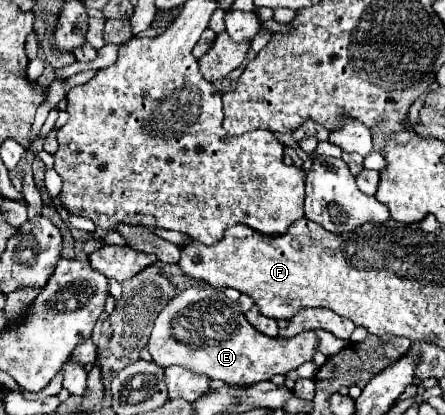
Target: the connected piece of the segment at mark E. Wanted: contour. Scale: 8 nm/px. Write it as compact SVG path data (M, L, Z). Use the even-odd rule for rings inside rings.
M190 287L176 295L156 317L148 351L160 367L180 365L210 379L220 379L230 385L268 381L272 375L286 375L312 359L318 347L314 331L304 331L296 337L268 337L254 329L238 305L230 301L222 289Z

